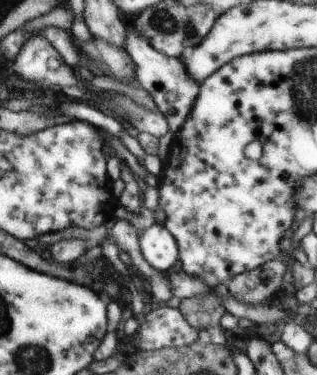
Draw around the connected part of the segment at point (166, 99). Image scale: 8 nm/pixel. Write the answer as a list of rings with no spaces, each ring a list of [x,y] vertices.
[[[134,23],[128,26],[128,37],[126,37],[126,51],[130,53],[130,57],[136,63],[136,77],[141,87],[146,90],[154,99],[158,110],[166,117],[170,125],[171,131],[175,134],[184,127],[184,123],[188,121],[198,95],[200,95],[201,84],[194,79],[194,75],[188,73],[184,61],[178,57],[170,57],[158,49],[154,49],[154,45],[150,43],[148,37],[142,37],[138,33]]]

